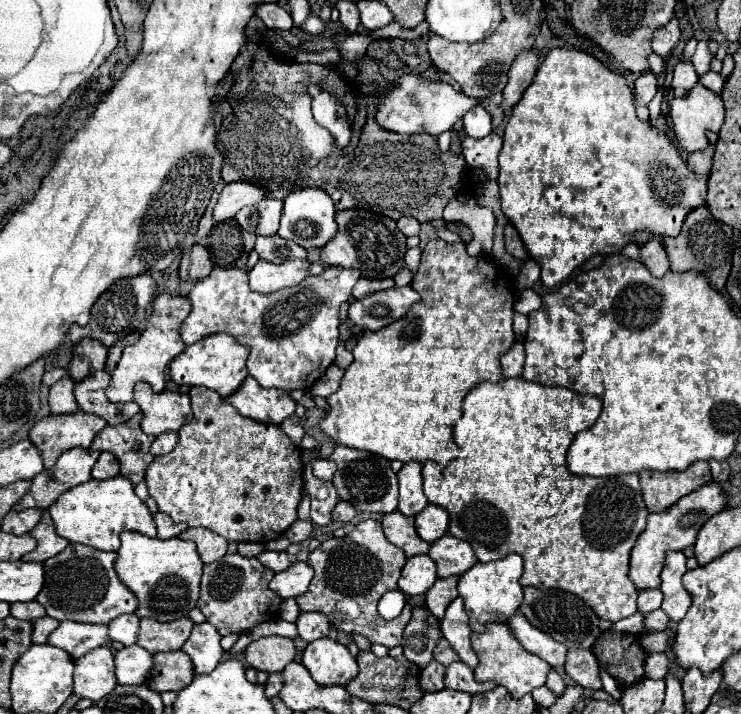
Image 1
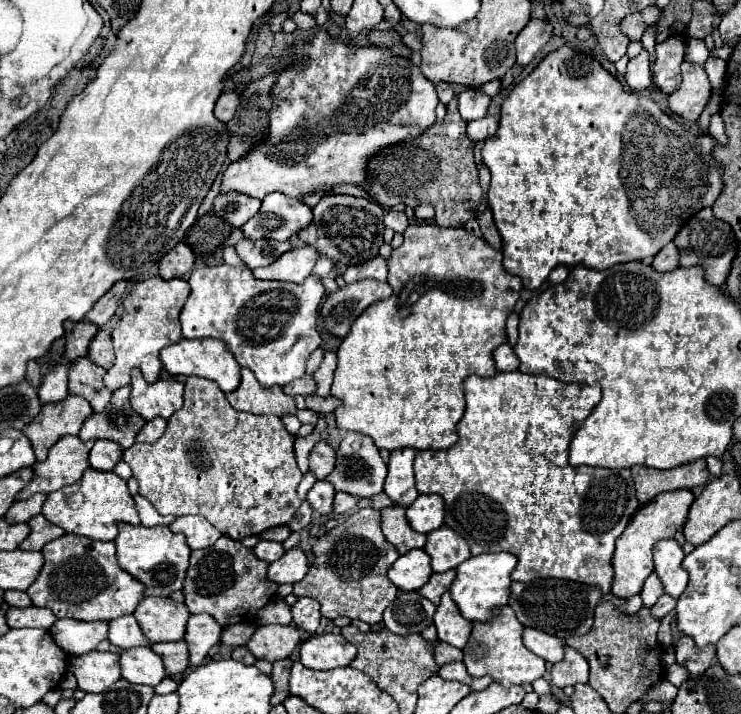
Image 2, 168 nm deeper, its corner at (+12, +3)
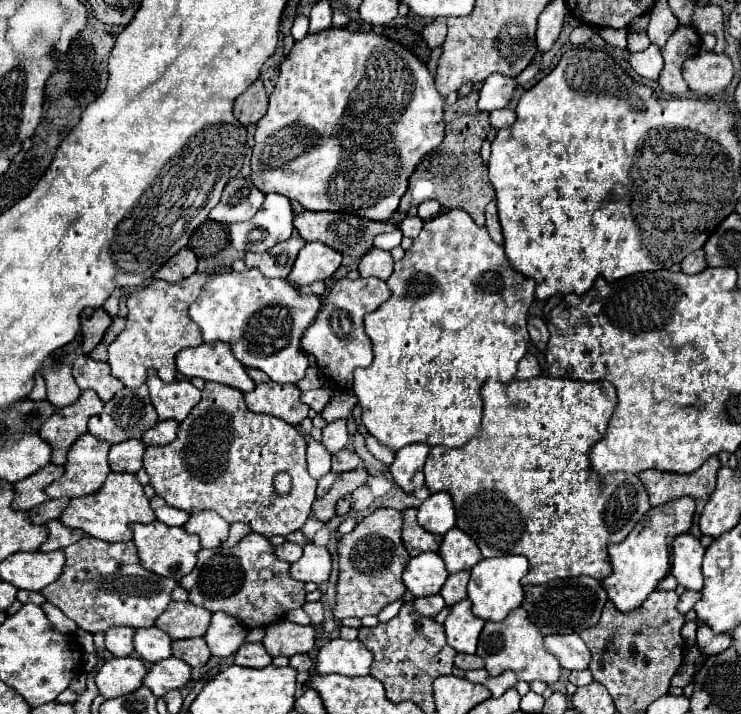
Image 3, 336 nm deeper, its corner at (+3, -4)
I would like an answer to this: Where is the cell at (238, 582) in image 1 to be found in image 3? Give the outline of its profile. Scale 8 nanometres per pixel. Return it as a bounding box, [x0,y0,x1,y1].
[181,534,305,628]

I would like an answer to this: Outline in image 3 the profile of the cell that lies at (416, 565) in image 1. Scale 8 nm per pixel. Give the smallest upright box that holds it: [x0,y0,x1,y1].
[403,552,449,598]

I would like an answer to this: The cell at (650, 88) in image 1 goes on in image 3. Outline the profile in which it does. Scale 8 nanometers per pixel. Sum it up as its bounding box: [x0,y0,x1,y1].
[631,44,663,80]

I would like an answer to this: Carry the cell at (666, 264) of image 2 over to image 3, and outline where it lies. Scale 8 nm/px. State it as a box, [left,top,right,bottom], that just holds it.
[681,250,707,274]

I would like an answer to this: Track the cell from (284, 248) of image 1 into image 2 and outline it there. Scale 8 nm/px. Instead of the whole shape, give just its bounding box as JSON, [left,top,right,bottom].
[236,239,292,269]

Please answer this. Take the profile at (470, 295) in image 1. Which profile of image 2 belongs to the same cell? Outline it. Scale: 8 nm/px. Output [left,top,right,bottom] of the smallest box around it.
[332,223,520,451]

